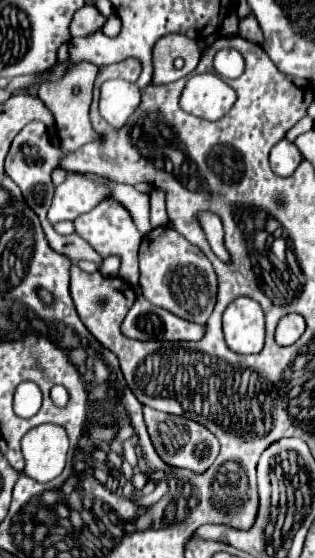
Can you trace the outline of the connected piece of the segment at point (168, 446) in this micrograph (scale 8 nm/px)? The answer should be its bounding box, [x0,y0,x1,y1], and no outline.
[144,407,220,473]

